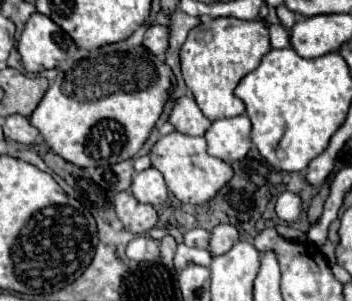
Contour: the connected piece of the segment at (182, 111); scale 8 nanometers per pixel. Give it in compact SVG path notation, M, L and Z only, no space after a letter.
M184 96L176 102L176 106L170 114L170 124L174 124L174 128L182 134L204 136L212 122L202 114L202 110L198 108L194 98Z

